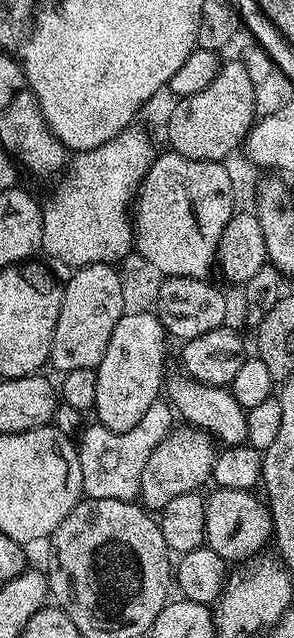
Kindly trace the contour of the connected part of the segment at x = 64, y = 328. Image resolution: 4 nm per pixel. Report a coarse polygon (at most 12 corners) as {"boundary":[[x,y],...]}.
{"boundary":[[112,263],[63,282],[50,365],[96,370],[125,312]]}

